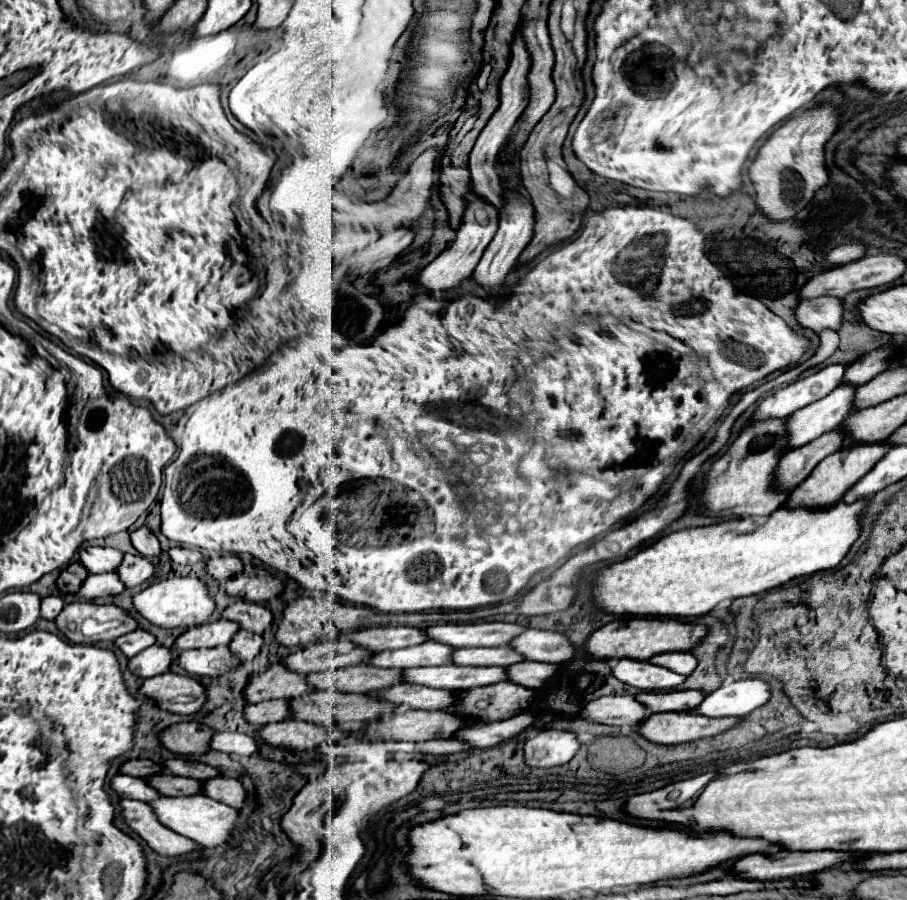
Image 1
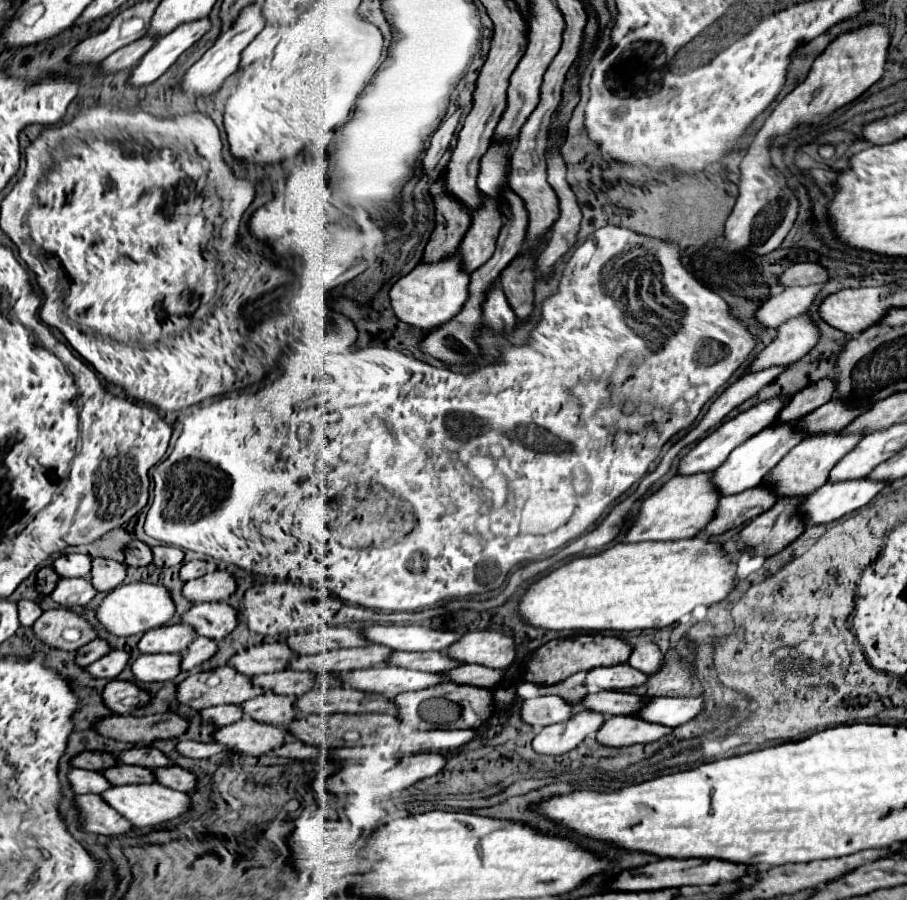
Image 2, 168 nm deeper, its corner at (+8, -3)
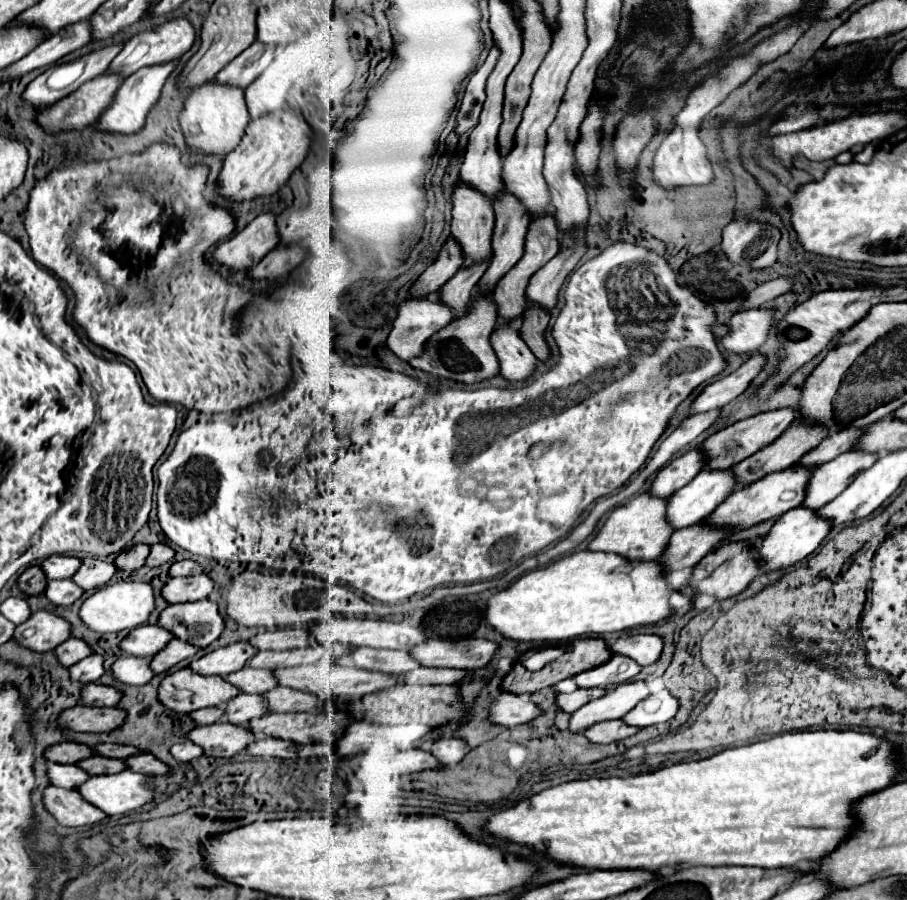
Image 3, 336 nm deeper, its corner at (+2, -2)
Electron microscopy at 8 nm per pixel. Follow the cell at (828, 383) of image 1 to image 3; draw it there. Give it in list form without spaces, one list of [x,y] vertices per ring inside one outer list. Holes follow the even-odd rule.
[[[700,447],[684,453],[682,457],[670,461],[654,479],[654,485],[650,489],[652,495],[658,497],[670,497],[684,485],[692,481],[702,469],[706,469],[706,453],[700,451]]]

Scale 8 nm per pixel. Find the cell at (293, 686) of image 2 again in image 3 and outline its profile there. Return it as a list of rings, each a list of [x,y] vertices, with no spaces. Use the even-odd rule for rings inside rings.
[[[242,669],[240,673],[230,673],[226,677],[232,685],[240,687],[242,693],[268,693],[274,687],[278,687],[278,679],[268,669]]]

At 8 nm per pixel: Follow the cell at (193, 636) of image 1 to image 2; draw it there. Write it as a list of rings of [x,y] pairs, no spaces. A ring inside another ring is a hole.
[[[174,624],[174,626],[160,626],[154,630],[148,630],[138,640],[138,650],[142,654],[158,654],[158,652],[184,652],[186,646],[192,642],[194,630],[186,624]]]

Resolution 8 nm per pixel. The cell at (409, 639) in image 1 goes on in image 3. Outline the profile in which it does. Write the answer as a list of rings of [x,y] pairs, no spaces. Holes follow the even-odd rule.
[[[278,629],[278,631],[266,631],[250,639],[252,645],[258,649],[272,649],[272,651],[284,651],[284,649],[300,649],[316,645],[316,639],[310,635],[308,629]]]

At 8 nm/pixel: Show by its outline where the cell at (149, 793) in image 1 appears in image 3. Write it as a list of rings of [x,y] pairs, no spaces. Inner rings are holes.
[[[48,763],[48,777],[50,783],[62,789],[78,789],[84,781],[88,781],[88,773],[80,769],[78,765],[58,765],[58,763]]]

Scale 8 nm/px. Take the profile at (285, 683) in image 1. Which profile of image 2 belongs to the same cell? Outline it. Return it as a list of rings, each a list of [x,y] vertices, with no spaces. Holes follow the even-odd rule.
[[[220,666],[182,680],[176,688],[176,698],[192,710],[204,710],[218,704],[240,704],[264,692],[266,690],[252,686],[250,680],[234,668]]]

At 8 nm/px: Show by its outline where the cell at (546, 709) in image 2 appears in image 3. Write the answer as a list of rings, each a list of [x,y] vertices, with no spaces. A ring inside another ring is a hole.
[[[502,693],[490,707],[490,721],[514,729],[518,725],[538,719],[544,711],[530,701],[528,695]]]

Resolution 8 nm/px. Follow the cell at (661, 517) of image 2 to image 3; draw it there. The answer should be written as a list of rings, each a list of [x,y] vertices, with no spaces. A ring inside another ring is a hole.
[[[650,493],[636,495],[634,499],[630,499],[622,507],[616,507],[608,515],[606,523],[602,525],[602,529],[598,531],[594,541],[588,545],[588,549],[616,553],[630,561],[658,559],[664,553],[664,549],[668,547],[668,541],[676,531],[676,529],[672,529],[672,525],[666,519],[666,509],[668,509],[668,499],[662,499],[662,497],[656,497]]]

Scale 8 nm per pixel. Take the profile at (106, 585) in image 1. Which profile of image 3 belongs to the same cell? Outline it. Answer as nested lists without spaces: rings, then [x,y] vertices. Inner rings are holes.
[[[58,579],[58,581],[48,581],[46,587],[46,597],[54,605],[72,605],[82,597],[84,589],[78,587],[72,579]]]

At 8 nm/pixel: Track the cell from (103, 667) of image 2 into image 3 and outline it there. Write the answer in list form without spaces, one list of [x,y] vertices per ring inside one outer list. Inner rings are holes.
[[[98,653],[86,657],[84,661],[72,665],[68,669],[72,673],[72,679],[74,681],[82,681],[82,683],[94,683],[94,681],[98,681],[106,673],[106,669],[104,669],[104,657],[98,655]]]

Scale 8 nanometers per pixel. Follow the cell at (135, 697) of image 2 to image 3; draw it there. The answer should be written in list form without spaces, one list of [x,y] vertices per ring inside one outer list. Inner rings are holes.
[[[90,683],[84,687],[84,703],[108,703],[108,707],[116,707],[122,699],[122,693],[112,685]]]

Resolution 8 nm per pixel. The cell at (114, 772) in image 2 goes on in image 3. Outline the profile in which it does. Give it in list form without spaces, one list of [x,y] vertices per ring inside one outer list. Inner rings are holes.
[[[102,755],[90,757],[88,761],[80,761],[76,765],[82,767],[84,771],[88,771],[90,775],[112,775],[112,773],[120,773],[120,771],[128,769],[122,759],[108,759]]]

